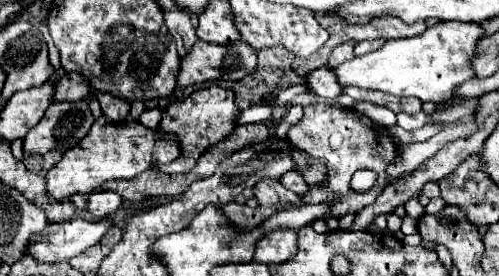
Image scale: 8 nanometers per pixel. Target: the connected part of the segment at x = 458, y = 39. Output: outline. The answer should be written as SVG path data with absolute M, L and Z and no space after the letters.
M445 21L429 27L423 35L395 41L391 39L373 53L355 57L329 69L335 73L341 87L355 85L361 89L375 89L399 97L417 97L421 101L451 103L455 87L459 87L467 79L473 79L469 63L481 35L483 31L475 23Z

